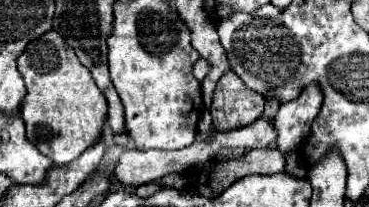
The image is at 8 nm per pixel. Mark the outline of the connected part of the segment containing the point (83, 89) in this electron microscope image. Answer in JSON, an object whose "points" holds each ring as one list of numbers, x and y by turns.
{"points":[[56,31,28,43,28,49,18,57,18,71,28,89,20,111,26,123,26,139,36,145,42,155,52,157,56,165,66,165,96,145,108,117,106,97,90,71,78,61,76,53,72,53]]}

